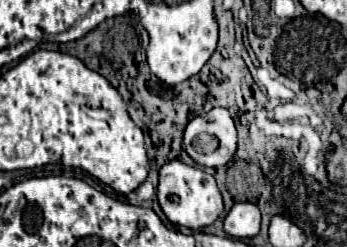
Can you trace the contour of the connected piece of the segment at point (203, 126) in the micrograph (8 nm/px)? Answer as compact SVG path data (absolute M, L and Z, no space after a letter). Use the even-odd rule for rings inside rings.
M212 108L210 112L192 118L184 132L184 150L194 162L202 166L216 168L216 166L228 164L236 154L236 126L234 126L230 112L226 108ZM202 132L212 134L220 140L218 150L214 150L210 156L200 154L192 148L192 140Z

